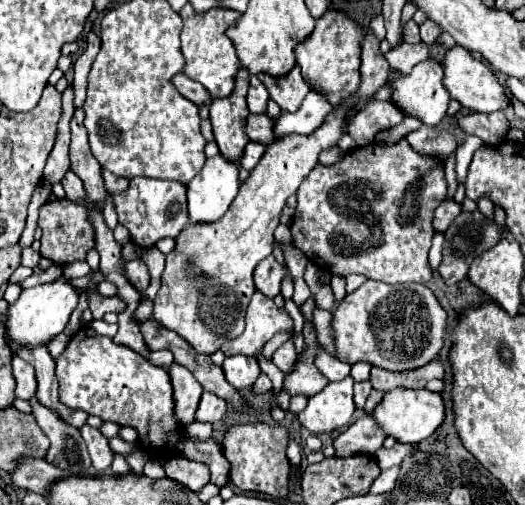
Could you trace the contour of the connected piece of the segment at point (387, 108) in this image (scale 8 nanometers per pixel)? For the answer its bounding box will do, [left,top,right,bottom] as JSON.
[349,101,403,147]

